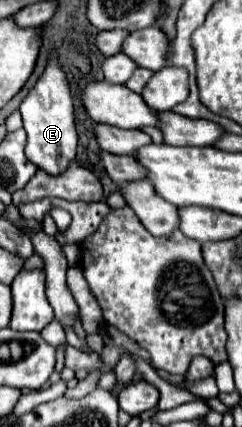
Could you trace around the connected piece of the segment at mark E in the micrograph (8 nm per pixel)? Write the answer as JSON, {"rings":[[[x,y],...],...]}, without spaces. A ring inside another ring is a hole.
{"rings":[[[51,53],[45,71],[41,73],[35,87],[23,99],[19,111],[23,117],[23,129],[27,133],[27,147],[25,147],[27,159],[51,175],[65,171],[69,161],[75,159],[77,131],[75,131],[75,107],[73,107],[69,79],[59,63],[57,53]]]}

